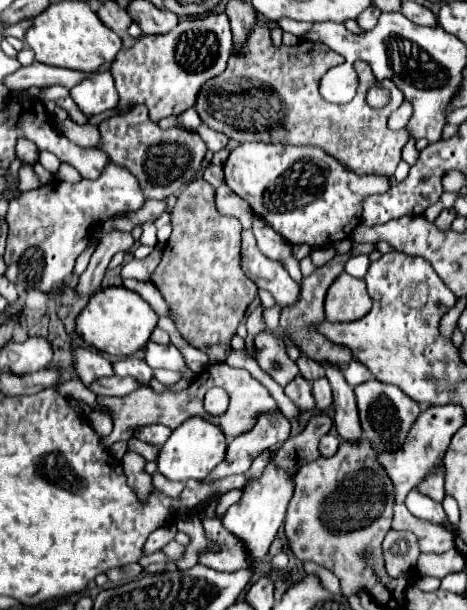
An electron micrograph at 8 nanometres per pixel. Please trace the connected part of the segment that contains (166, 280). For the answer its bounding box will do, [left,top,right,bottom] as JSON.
[151,178,257,364]

